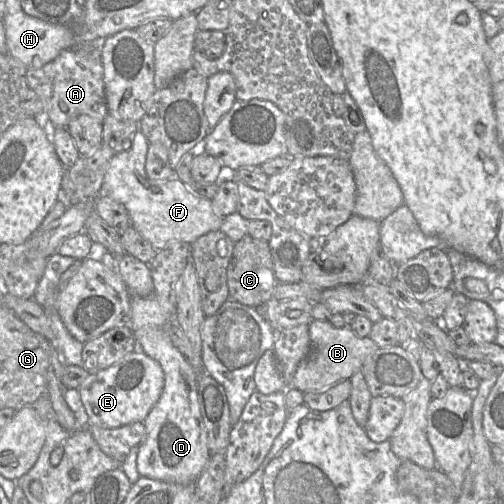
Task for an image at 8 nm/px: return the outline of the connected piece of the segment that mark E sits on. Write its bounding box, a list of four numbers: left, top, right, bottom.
[78,349,164,428]

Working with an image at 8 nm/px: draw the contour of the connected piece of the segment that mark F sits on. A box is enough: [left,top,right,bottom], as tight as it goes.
[103,131,223,251]

